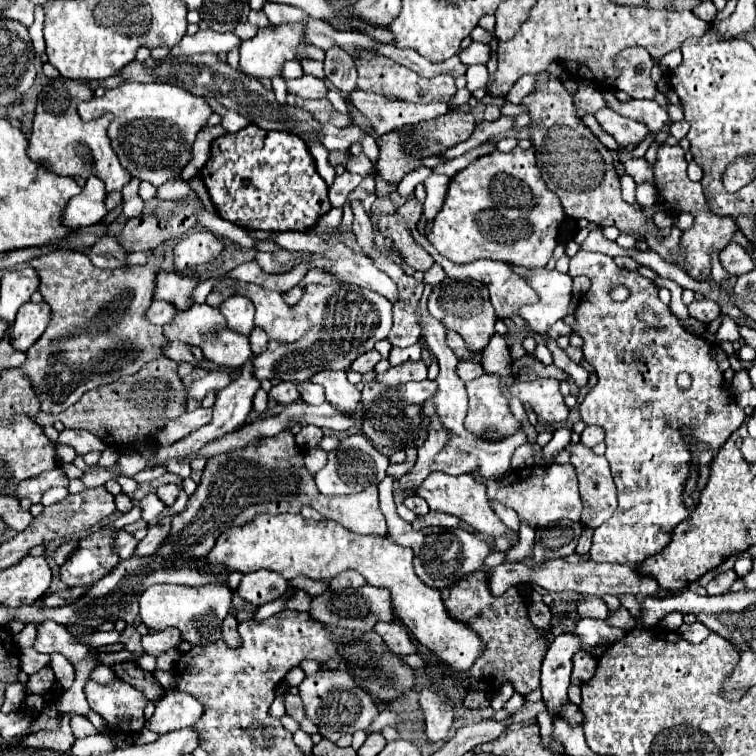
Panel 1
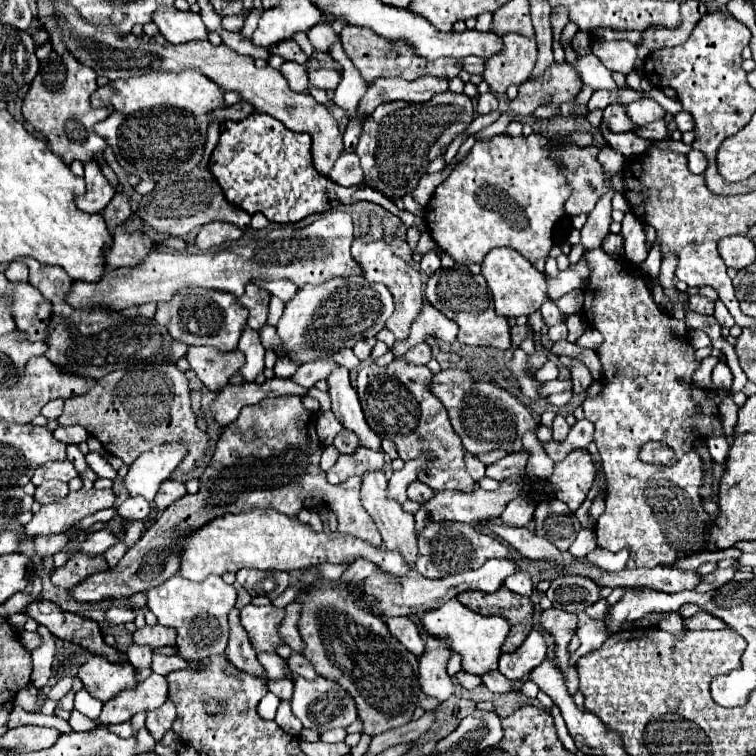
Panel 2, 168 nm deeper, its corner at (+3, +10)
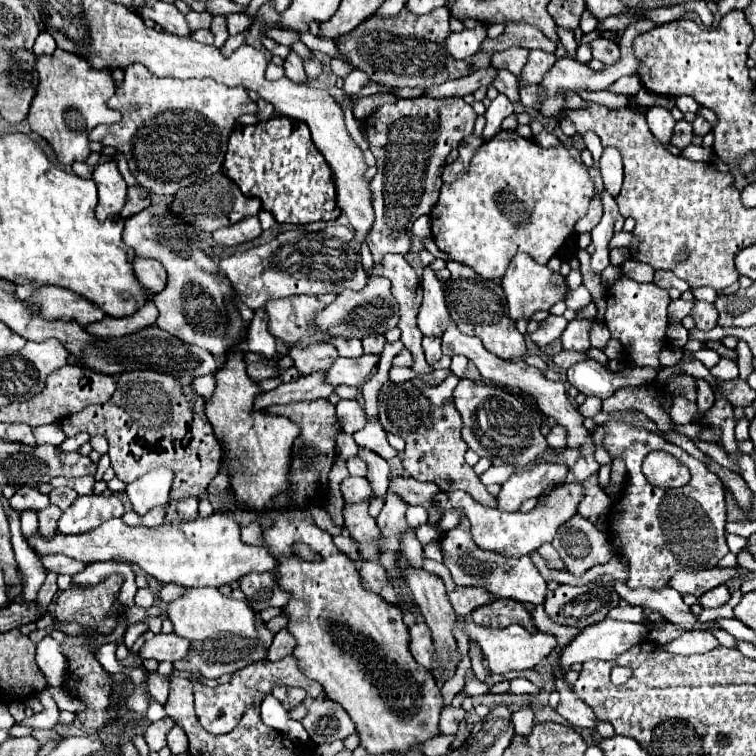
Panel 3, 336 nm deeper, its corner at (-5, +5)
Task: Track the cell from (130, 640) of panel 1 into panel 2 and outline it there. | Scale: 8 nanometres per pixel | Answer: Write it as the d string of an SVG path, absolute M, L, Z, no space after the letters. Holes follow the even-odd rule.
M132 644L132 646L128 648L126 656L128 656L130 664L132 664L134 668L138 668L138 670L150 668L150 664L152 664L152 650L150 650L150 648L140 648L138 644Z

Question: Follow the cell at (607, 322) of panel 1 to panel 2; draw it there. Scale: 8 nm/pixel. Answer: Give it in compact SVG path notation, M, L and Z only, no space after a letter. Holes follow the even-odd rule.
M602 248L598 250L588 250L584 254L584 258L588 260L588 266L590 266L590 280L588 280L584 288L584 303L583 308L584 316L588 318L588 322L598 330L602 332L604 336L604 344L596 350L598 356L600 356L600 362L604 366L604 388L602 388L602 394L598 394L596 398L586 398L586 402L582 404L584 408L584 414L586 414L586 420L590 420L594 424L594 444L602 456L602 470L608 478L608 488L606 488L606 510L604 514L598 518L596 522L596 538L598 538L598 546L600 548L606 548L610 552L618 552L618 550L628 550L630 552L630 558L628 558L628 564L626 568L640 568L640 566L646 566L646 568L654 568L658 564L674 564L678 560L684 560L688 556L694 556L694 554L700 554L706 550L706 534L708 534L708 526L710 526L710 514L704 510L702 506L702 496L700 496L700 486L702 486L702 480L704 480L704 470L702 470L702 460L700 456L696 454L694 450L694 440L696 438L706 438L706 436L712 436L712 434L722 434L722 424L720 424L720 414L718 414L718 406L710 400L708 392L698 388L694 382L692 382L692 374L694 370L698 368L700 362L696 362L694 358L694 348L690 346L690 340L688 340L688 328L682 320L676 320L672 314L666 314L662 312L648 286L646 286L646 280L644 280L644 274L640 268L634 268L632 264L626 264L626 262L618 262L614 258L610 258ZM680 378L686 380L686 384L680 384ZM648 440L658 440L658 442L664 442L668 444L670 448L674 448L676 456L678 456L678 464L674 464L674 468L654 468L652 464L642 464L638 460L638 452L640 452L640 446Z

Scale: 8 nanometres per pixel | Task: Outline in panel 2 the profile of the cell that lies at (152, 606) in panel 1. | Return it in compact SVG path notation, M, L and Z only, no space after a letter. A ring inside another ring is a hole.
M172 576L164 584L148 590L148 608L156 614L158 624L178 630L178 656L194 662L208 656L224 654L228 644L228 614L234 608L236 590L220 576L208 576L204 582L186 582L182 576Z

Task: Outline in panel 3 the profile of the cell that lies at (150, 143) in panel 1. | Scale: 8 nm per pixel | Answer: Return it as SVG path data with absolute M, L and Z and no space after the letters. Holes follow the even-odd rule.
M144 65L126 69L122 85L108 99L108 107L118 109L122 121L94 127L88 135L90 141L124 153L138 183L158 195L174 195L178 189L220 171L236 119L244 113L256 113L256 103L242 87L226 87L210 77L156 77Z

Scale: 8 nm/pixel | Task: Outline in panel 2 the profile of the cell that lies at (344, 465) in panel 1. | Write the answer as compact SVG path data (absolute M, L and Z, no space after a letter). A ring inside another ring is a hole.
M360 446L352 456L340 454L336 466L328 472L328 480L330 484L340 484L350 476L362 476L368 468L376 468L376 466L384 466L384 454Z

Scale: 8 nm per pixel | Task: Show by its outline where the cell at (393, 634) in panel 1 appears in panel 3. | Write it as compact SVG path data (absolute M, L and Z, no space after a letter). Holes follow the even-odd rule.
M414 623L410 627L410 651L414 655L414 659L426 667L426 669L432 669L432 653L434 653L434 647L432 647L432 637L430 637L430 631L424 623Z

